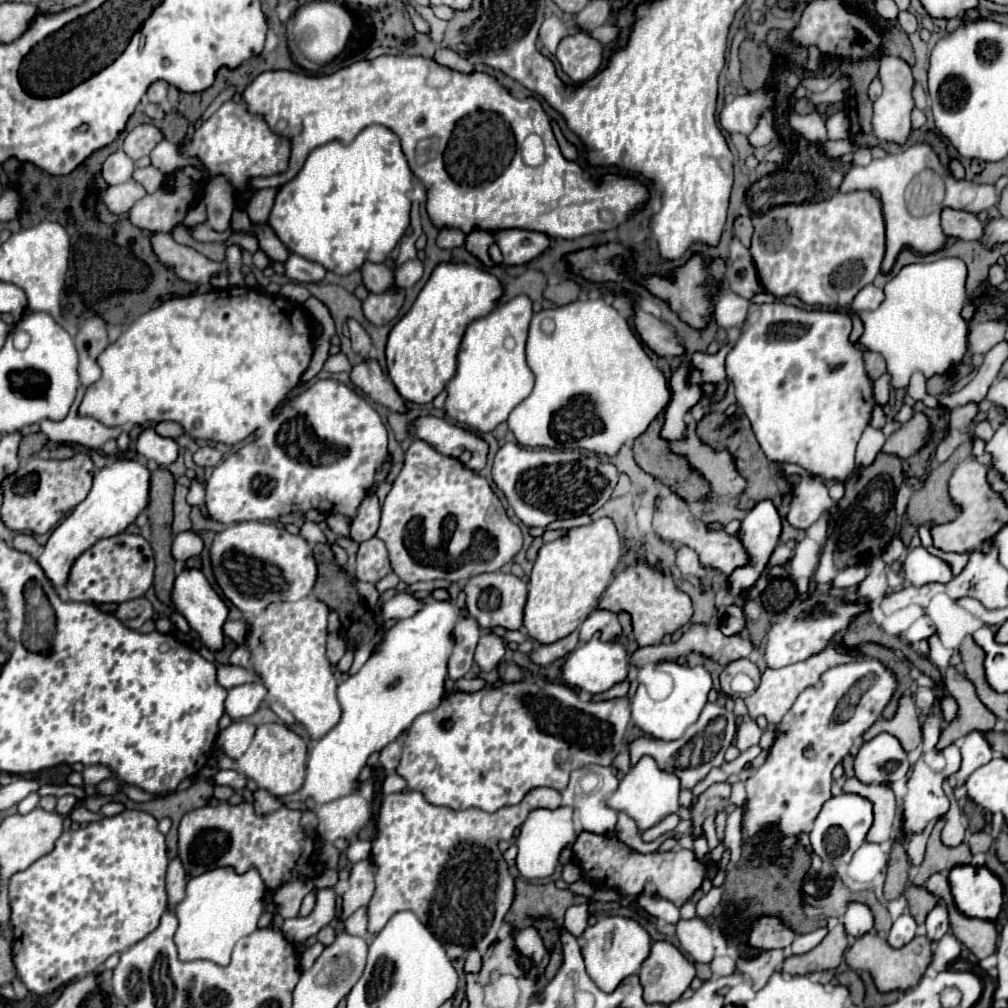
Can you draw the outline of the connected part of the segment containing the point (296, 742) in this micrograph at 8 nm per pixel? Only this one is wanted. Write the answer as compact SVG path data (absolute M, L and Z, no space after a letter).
M262 724L258 726L250 748L238 758L238 766L258 784L258 788L268 790L274 796L288 796L302 788L306 776L306 760L306 744L294 730L290 730L286 724Z

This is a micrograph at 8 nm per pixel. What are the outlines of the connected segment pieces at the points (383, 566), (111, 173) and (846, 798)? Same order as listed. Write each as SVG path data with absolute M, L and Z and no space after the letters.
M373 537L369 542L360 542L358 554L356 554L356 578L362 582L376 584L390 572L390 560L388 552L382 540Z
M118 150L112 156L108 156L102 166L102 178L110 186L130 180L132 172L134 172L134 162L124 154L124 150Z
M840 794L830 798L822 806L814 822L814 828L810 832L810 842L814 852L822 858L822 862L828 862L834 870L848 866L854 852L864 844L868 828L872 828L872 820L874 820L874 812L870 800L864 800L862 796L856 794Z

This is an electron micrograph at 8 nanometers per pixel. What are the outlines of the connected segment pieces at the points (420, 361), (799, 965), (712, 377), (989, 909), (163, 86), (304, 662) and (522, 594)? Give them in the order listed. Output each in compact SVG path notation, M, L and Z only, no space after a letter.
M438 264L412 308L394 324L386 344L388 374L404 400L414 404L432 402L456 374L460 340L472 320L494 310L502 294L496 276L470 264Z
M838 924L828 932L828 936L810 952L800 956L790 956L784 960L786 974L812 974L824 970L836 970L848 948L848 938L844 926Z
M724 344L718 354L706 354L706 352L696 352L690 356L690 362L702 372L702 380L704 382L712 382L712 384L718 384L726 378L726 372L724 372L724 360L726 360L726 354L730 352L730 346Z
M956 866L950 870L950 888L952 888L952 896L956 900L956 906L962 914L970 916L970 918L984 918L984 920L996 920L1002 912L1002 904L1004 904L1004 890L1000 880L986 868L974 868L974 866Z
M158 80L158 82L154 82L154 84L148 88L146 96L148 96L148 100L150 100L150 102L162 104L162 102L166 100L166 90L168 90L168 84L166 84L166 82L162 82L162 80Z
M314 598L298 602L272 604L268 610L248 620L252 624L246 646L254 654L254 664L264 678L268 694L276 696L298 722L302 722L312 740L320 740L340 722L340 704L336 698L336 678L326 660L328 606Z
M492 572L492 574L478 574L468 580L464 586L466 592L466 608L470 616L478 620L478 626L484 630L502 626L506 630L520 630L522 626L522 612L526 604L526 584L514 574L504 574L504 572Z

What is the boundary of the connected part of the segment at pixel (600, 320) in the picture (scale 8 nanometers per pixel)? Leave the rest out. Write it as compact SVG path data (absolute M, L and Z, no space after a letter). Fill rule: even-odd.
M602 298L586 302L576 300L572 304L534 314L526 342L526 362L536 376L536 384L532 394L508 416L508 426L522 446L568 448L578 444L582 450L612 458L628 440L636 440L644 434L650 422L666 408L670 400L670 388L664 374L648 358L640 340L630 330L628 320ZM544 318L554 320L552 334L542 330Z

